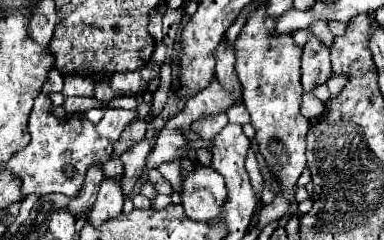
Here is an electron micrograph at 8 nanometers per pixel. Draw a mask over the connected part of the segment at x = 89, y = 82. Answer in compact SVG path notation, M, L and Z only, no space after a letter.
M66 76L64 78L64 96L88 96L94 98L94 80L86 76Z

